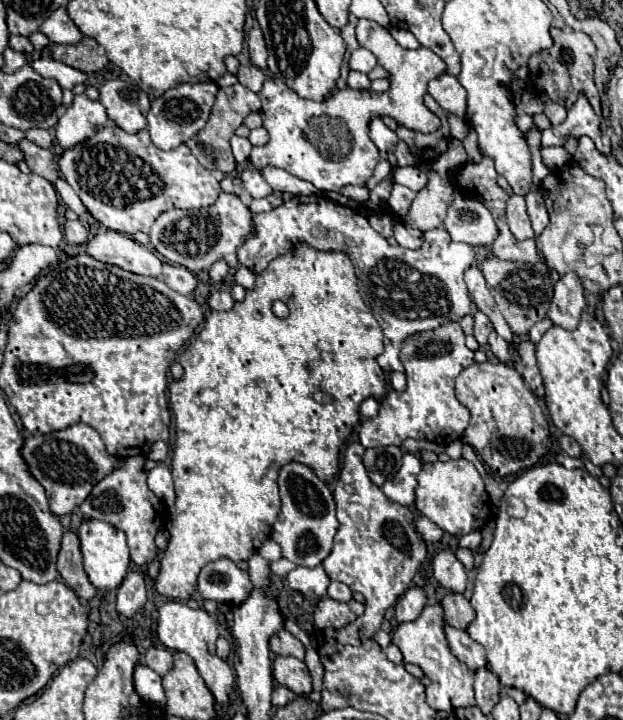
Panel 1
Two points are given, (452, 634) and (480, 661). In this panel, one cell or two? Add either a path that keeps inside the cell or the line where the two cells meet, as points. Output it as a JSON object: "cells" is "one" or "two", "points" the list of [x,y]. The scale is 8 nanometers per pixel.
{"cells":"one","points":[[458,646]]}

